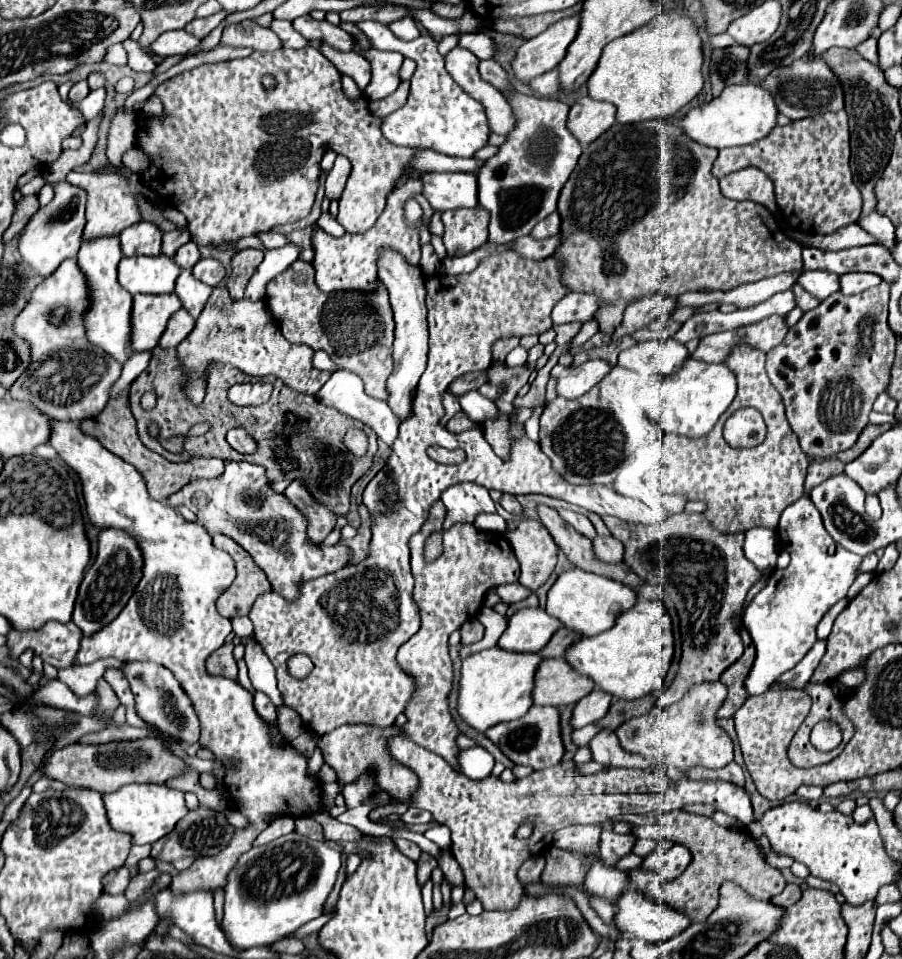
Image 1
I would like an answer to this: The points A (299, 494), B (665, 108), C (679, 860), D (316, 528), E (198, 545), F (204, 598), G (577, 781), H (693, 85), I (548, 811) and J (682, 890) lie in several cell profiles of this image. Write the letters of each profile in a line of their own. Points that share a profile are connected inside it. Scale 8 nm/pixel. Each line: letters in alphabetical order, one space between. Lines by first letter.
A D
B H
C
E F
G I
J

